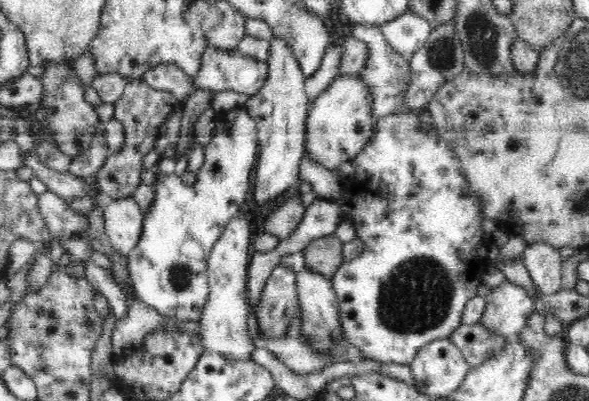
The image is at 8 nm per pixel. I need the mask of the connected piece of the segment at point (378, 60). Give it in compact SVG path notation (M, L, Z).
M356 24L352 28L352 36L368 45L368 60L364 70L360 72L364 83L372 94L372 117L380 118L405 112L405 91L410 85L410 61L405 55L396 52L384 38L381 27Z

